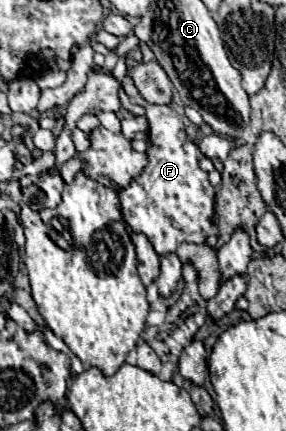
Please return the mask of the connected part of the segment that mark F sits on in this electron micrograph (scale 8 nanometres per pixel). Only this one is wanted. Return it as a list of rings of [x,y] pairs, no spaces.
[[[133,50],[119,59],[113,73],[123,79],[125,93],[139,105],[147,109],[149,121],[149,139],[151,145],[147,147],[145,155],[149,163],[143,167],[141,175],[131,179],[127,187],[121,189],[121,213],[133,233],[143,233],[157,255],[175,253],[183,263],[195,267],[199,277],[199,293],[203,299],[209,299],[217,293],[221,285],[219,261],[217,251],[207,245],[207,233],[213,227],[215,215],[215,189],[207,179],[207,173],[199,167],[201,151],[199,147],[187,137],[183,121],[179,113],[171,105],[145,105],[141,101],[137,89],[129,81],[126,72],[126,58],[142,57],[140,50]]]

